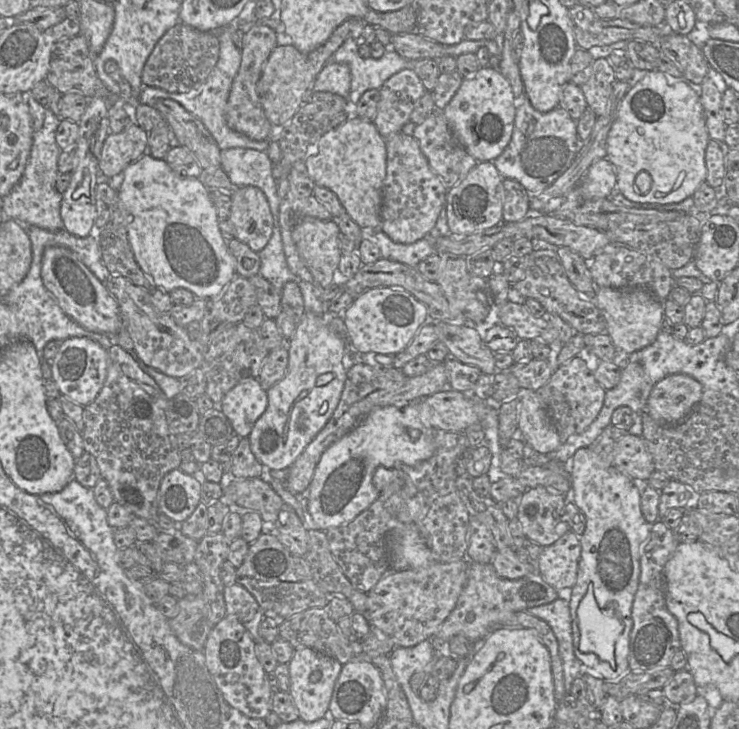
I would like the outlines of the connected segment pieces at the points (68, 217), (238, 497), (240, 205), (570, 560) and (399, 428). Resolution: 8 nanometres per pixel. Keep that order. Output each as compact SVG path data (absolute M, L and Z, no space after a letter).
M98 97L90 98L86 110L78 123L77 165L61 201L61 218L64 229L77 237L87 237L95 231L97 173L102 146L110 133L107 112L107 106L103 99Z
M235 477L225 489L225 495L231 496L231 499L237 505L259 513L263 522L273 523L276 528L275 522L278 519L279 512L282 510L284 501L274 491L271 485L262 478Z
M255 186L234 187L231 193L229 221L233 224L235 238L253 251L261 251L271 238L273 218L267 198Z
M570 530L553 544L543 547L536 563L536 570L543 580L567 602L577 580L580 555L580 536Z
M416 403L372 410L352 431L326 449L315 468L312 481L307 488L308 511L315 529L326 531L342 526L367 509L380 495L373 484L373 475L379 466L387 469L399 465L413 467L429 459L435 451L434 433L433 428L427 427L421 421Z

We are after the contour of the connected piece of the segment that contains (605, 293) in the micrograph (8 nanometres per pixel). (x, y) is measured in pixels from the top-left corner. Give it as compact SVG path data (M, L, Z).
M596 287L595 305L605 318L606 333L614 345L627 354L651 345L660 332L664 316L663 301L654 297L646 289L620 290L611 287Z

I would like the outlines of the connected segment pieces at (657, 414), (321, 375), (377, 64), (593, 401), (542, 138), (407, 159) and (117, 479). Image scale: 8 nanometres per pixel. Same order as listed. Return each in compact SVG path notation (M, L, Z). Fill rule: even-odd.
M671 374L658 381L647 399L646 411L664 425L683 421L700 401L703 386L686 374Z
M305 311L295 328L294 334L286 344L289 353L286 373L278 383L267 390L267 408L256 421L248 436L251 451L267 470L286 469L294 463L329 421L340 401L347 377L347 371L342 363L344 342L328 327L322 315Z
M348 36L333 53L332 59L345 63L351 71L351 84L348 96L349 106L357 104L362 94L371 89L380 89L383 83L402 69L413 69L413 62L400 56L393 49L386 49L378 59L362 58L358 54L357 41Z
M576 356L559 366L549 381L536 392L562 441L565 441L571 435L583 432L596 419L604 403L605 391L596 381L594 373L588 367L586 361Z
M524 93L516 98L516 114L511 140L492 162L502 178L518 181L529 193L538 194L549 187L572 164L580 150L577 121L561 107L539 112Z
M402 132L385 139L386 177L382 188L380 229L397 243L411 244L423 239L435 226L444 206L447 189L430 167L413 135Z
M112 344L107 349L107 355L107 374L103 387L83 411L84 428L81 436L84 450L96 459L114 503L156 525L161 481L168 472L179 468L182 462L175 435L170 433L167 425L168 398L138 361L120 345Z

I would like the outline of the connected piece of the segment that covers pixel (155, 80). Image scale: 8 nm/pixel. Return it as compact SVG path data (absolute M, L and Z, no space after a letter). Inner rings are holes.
M178 22L156 43L143 67L143 85L161 88L171 93L188 93L199 88L207 79L219 57L219 39L216 32L195 29Z

